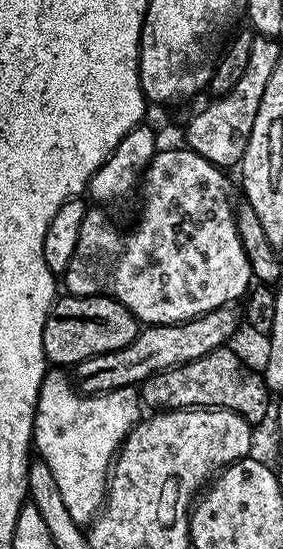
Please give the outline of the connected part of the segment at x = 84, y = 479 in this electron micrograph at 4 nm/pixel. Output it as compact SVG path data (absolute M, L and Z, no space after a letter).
M51 367L43 376L35 408L33 449L38 460L53 471L69 515L83 527L103 508L115 455L141 420L141 398L138 388L129 385L108 393L81 393L63 373L62 368Z

